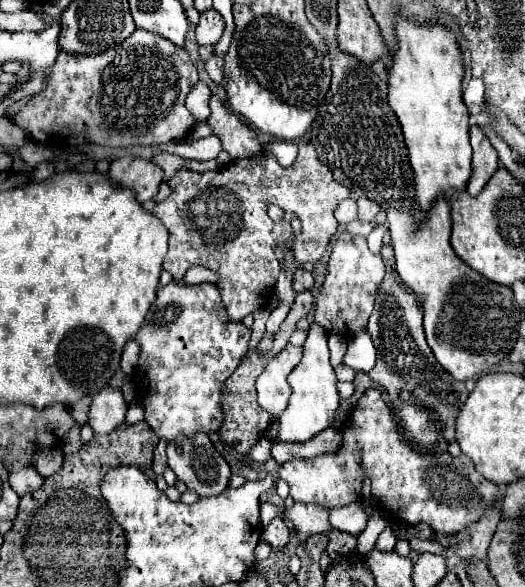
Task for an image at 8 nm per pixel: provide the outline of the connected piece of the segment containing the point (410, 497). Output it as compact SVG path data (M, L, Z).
M368 389L360 397L342 435L344 435L344 445L342 445L342 451L338 451L336 455L320 455L320 457L304 459L304 461L288 461L278 467L278 475L290 485L290 497L294 501L324 505L326 509L354 503L361 500L363 479L368 476L372 479L372 495L378 499L382 509L386 505L386 509L396 513L402 521L404 519L410 525L428 523L438 533L462 531L464 527L480 521L486 515L486 509L492 509L498 501L498 495L500 495L498 485L484 479L466 455L452 457L450 453L442 453L442 455L418 453L418 449L412 447L412 443L408 443L402 437L390 407L384 403L382 393L378 389Z

